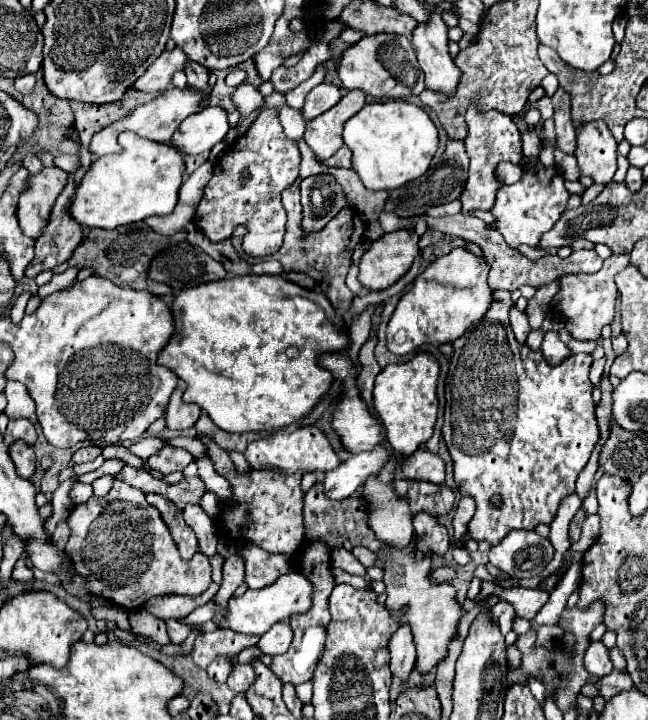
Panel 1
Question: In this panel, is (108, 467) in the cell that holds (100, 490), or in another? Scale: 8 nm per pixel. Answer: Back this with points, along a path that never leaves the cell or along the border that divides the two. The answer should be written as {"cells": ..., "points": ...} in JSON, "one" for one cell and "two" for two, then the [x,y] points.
{"cells":"two","points":[[92,485],[92,483],[101,476],[113,475],[114,477]]}

